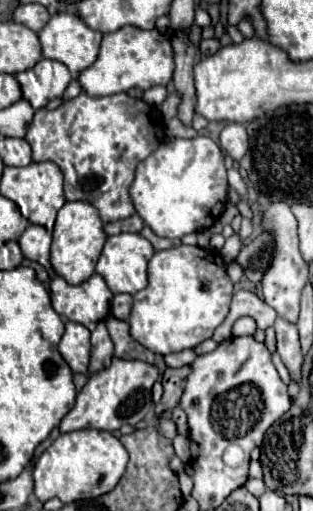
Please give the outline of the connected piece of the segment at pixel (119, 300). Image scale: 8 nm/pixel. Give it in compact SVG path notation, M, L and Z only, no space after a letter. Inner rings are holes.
M115 295L113 303L111 303L111 315L119 321L127 321L129 313L131 313L131 305L133 305L131 295Z

